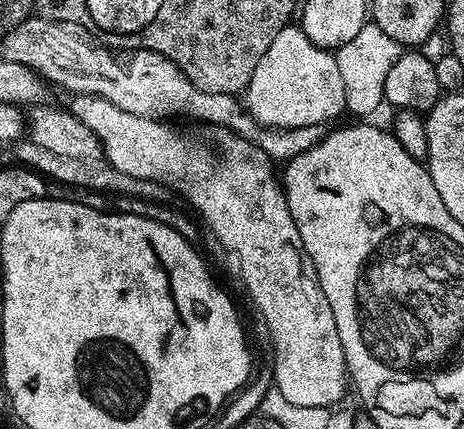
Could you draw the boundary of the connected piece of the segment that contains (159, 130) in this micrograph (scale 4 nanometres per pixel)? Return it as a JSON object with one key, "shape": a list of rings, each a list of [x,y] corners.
{"shape":[[[72,94],[70,99],[71,114],[93,132],[102,158],[113,165],[113,169],[129,173],[129,177],[157,181],[178,194],[180,191],[199,210],[198,218],[207,222],[208,229],[219,238],[220,245],[243,262],[243,283],[260,317],[267,322],[267,331],[275,346],[273,385],[281,391],[282,396],[299,406],[331,409],[342,404],[343,394],[349,391],[345,349],[341,349],[341,336],[337,334],[337,321],[333,321],[333,309],[329,309],[329,301],[315,277],[315,266],[305,253],[293,213],[289,213],[287,194],[283,192],[280,176],[271,168],[274,167],[272,159],[257,145],[245,141],[240,135],[232,135],[226,129],[214,132],[215,143],[219,146],[219,156],[215,159],[209,148],[198,147],[193,140],[178,135],[156,118],[125,113],[125,109],[117,109],[113,101],[105,101],[105,97],[96,95]]]}

